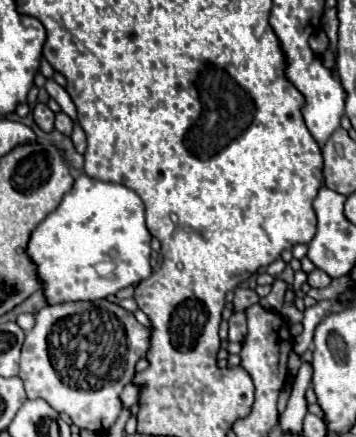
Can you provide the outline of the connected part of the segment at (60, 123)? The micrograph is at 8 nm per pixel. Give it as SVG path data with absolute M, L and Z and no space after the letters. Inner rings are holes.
M58 112L58 114L56 114L54 126L56 126L56 130L60 130L60 132L64 132L64 134L72 134L72 120L70 120L70 116L64 114L64 112Z

